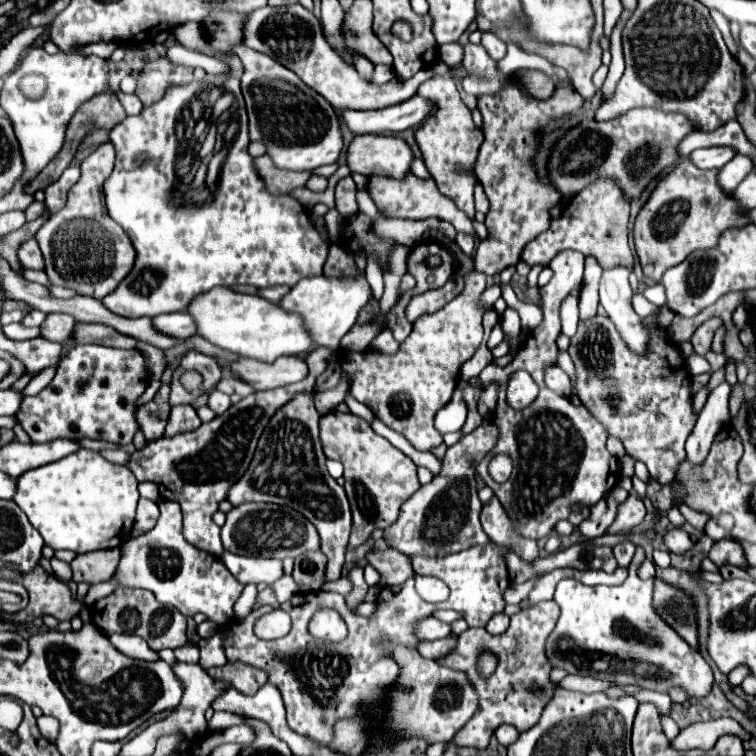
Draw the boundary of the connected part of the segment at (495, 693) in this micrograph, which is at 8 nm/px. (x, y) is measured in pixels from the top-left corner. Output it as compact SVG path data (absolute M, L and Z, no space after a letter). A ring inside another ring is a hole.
M544 602L530 610L514 614L510 618L510 628L502 636L492 636L484 628L468 628L466 632L460 634L456 650L450 656L438 660L444 666L466 672L480 696L478 712L456 734L458 744L476 746L482 750L488 746L490 736L500 724L514 724L518 732L524 732L540 720L542 710L546 708L548 700L552 700L554 692L558 690L558 684L550 680L552 664L548 662L548 656L546 656L546 638L556 628L558 616L560 616L558 604ZM486 650L498 658L496 672L488 678L480 676L478 672L478 658Z

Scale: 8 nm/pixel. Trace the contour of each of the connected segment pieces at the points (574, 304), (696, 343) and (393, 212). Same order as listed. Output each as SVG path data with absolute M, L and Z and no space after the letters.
M566 298L562 302L562 334L572 338L578 330L578 300Z
M710 318L702 326L698 326L698 330L694 332L694 336L690 338L696 354L702 354L704 356L708 352L708 348L712 346L712 336L714 336L716 328L720 328L720 326L722 326L722 320L720 318Z
M412 172L404 180L394 180L394 178L386 178L386 176L370 176L368 192L370 192L372 200L376 202L376 206L380 210L384 210L388 216L416 218L416 220L438 218L438 220L446 220L446 222L454 224L456 230L472 232L476 236L474 226L472 226L472 218L464 216L464 212L460 212L460 208L456 208L456 204L452 204L452 200L448 200L444 194L440 194L434 180L416 178Z

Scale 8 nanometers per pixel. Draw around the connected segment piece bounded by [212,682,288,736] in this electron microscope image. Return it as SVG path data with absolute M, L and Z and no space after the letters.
M266 682L254 696L248 696L236 688L228 688L216 702L212 702L212 708L216 712L222 710L222 712L264 720L272 728L272 732L276 732L276 736L278 730L288 730L284 716L286 710L280 690L270 682Z

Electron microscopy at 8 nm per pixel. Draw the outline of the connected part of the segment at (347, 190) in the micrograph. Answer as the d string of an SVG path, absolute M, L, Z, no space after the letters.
M342 178L336 186L336 210L346 218L350 214L354 214L358 210L358 202L356 202L356 184L354 180Z

